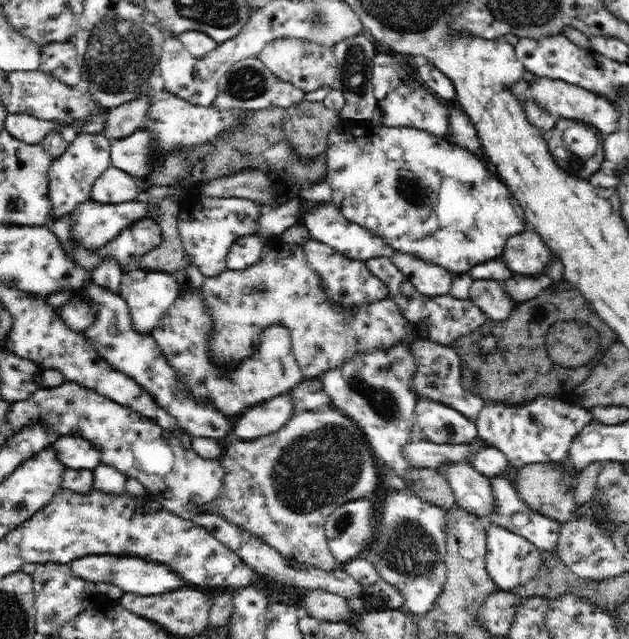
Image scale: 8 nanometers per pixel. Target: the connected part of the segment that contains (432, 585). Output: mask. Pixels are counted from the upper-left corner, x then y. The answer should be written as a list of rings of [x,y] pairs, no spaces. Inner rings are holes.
[[[405,488],[400,492],[390,492],[377,511],[380,534],[364,558],[376,567],[382,580],[398,589],[408,610],[413,614],[426,614],[438,600],[447,575],[446,509],[421,499]]]

